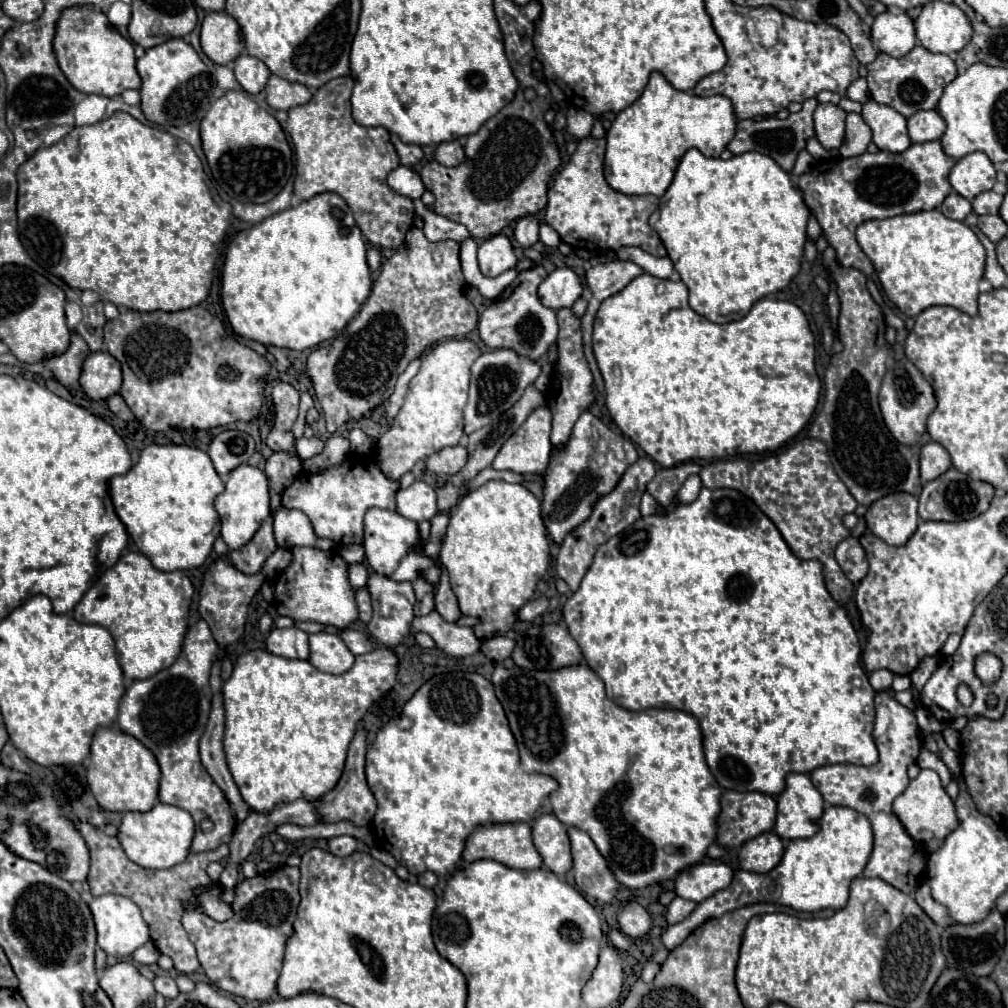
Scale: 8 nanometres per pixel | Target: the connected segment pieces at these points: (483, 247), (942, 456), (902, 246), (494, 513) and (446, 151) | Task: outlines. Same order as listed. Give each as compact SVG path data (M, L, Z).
M493 235L479 245L479 267L487 277L497 277L507 269L517 267L517 257L511 241L505 235Z
M929 441L921 447L919 463L921 463L921 481L923 483L937 479L937 475L945 473L951 467L949 453L935 441Z
M937 209L905 213L861 223L857 241L871 259L887 297L907 317L915 317L931 305L949 305L967 315L977 315L977 285L985 269L985 247L961 221L947 219Z
M487 481L485 485L473 489L451 511L439 557L449 571L451 589L457 595L463 615L481 619L481 623L473 627L475 635L483 641L495 631L507 631L515 623L517 611L533 597L535 587L549 565L549 539L541 521L539 499L521 483Z
M445 141L445 143L439 143L437 149L435 149L435 159L437 159L441 165L455 167L455 165L463 163L463 159L465 159L463 145L461 145L459 141Z

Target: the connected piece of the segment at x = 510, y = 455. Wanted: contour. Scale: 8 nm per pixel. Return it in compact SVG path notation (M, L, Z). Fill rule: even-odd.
M537 407L527 421L505 441L493 461L493 469L507 469L515 473L543 473L551 457L551 411Z

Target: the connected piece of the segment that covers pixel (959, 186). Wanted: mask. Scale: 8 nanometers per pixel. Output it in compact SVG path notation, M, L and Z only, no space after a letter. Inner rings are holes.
M969 153L955 161L955 167L949 173L949 183L959 195L971 201L979 193L989 191L993 187L995 167L985 153Z

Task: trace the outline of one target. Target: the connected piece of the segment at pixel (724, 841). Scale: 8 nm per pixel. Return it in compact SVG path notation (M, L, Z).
M723 791L721 813L717 817L717 843L725 849L741 847L745 839L773 829L777 807L765 793Z

